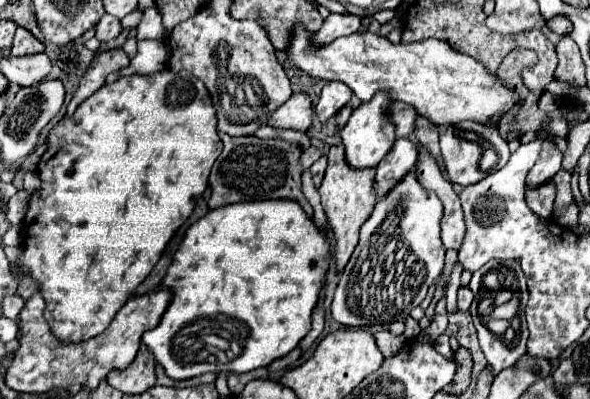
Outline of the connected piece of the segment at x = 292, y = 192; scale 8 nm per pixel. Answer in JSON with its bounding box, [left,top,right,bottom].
[209,132,313,214]

